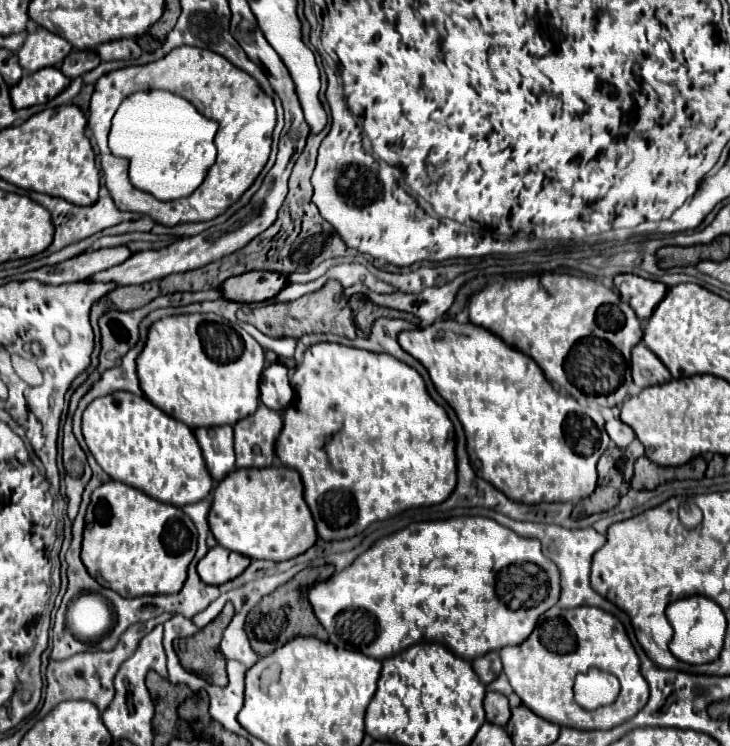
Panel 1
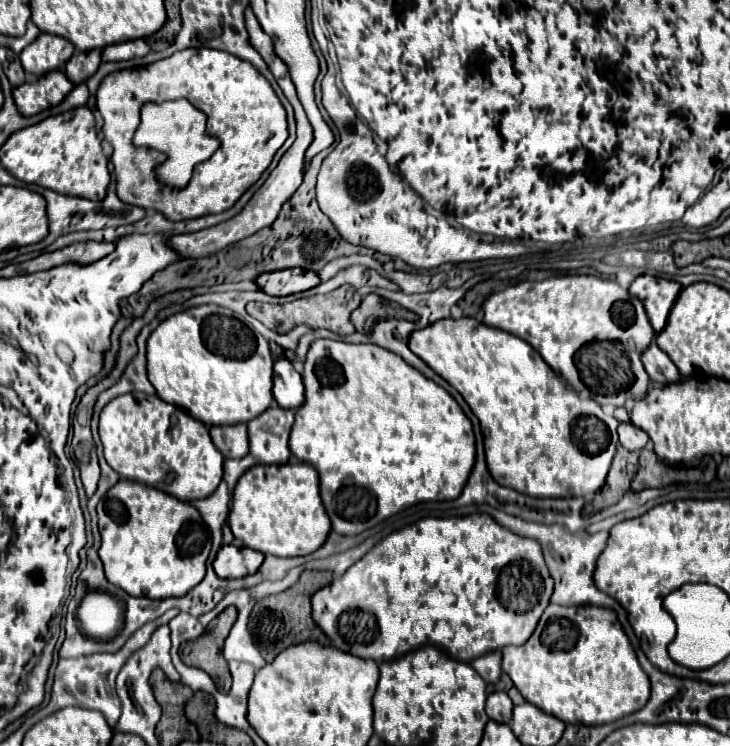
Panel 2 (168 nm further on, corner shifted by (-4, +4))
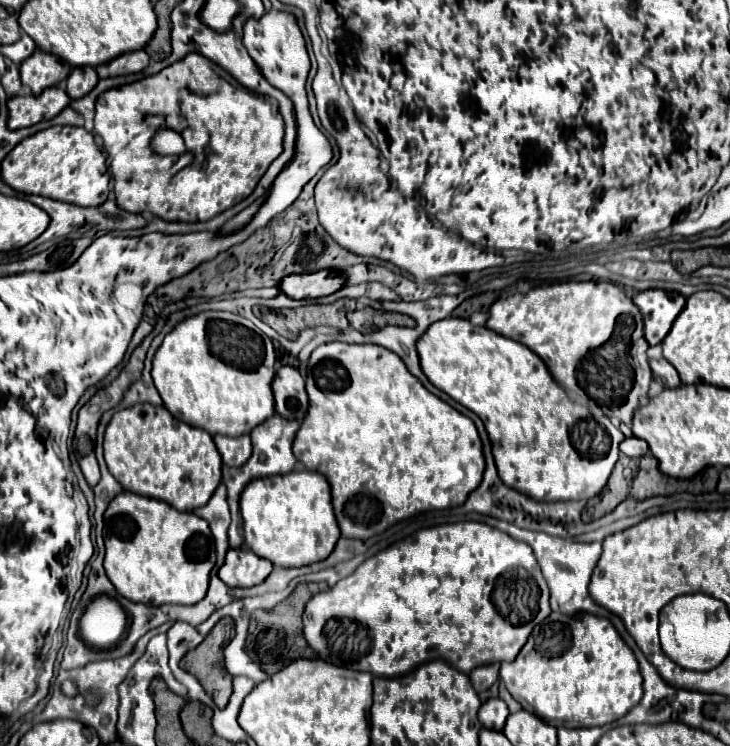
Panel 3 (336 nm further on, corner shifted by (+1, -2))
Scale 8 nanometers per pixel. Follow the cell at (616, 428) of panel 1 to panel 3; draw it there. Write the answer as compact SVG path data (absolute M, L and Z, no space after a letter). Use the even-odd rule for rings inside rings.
M635 436L625 438L625 440L621 442L621 452L627 454L627 456L631 456L631 458L639 458L639 456L647 454L647 450L649 450L647 442L641 440L641 438L635 438Z

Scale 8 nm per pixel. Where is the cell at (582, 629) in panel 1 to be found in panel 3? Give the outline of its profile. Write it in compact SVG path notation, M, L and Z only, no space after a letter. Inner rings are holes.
M551 612L551 616L537 624L537 628L531 632L519 656L513 662L501 662L501 680L523 710L535 714L547 724L553 724L555 728L587 728L615 722L637 706L643 694L643 676L639 672L637 658L623 642L615 626L605 618L581 612L575 616Z

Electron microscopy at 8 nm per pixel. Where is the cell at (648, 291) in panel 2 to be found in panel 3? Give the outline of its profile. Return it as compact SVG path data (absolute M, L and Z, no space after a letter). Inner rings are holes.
M667 290L639 292L633 302L639 306L645 322L645 338L651 346L661 344L671 330L675 318L685 306L685 296Z

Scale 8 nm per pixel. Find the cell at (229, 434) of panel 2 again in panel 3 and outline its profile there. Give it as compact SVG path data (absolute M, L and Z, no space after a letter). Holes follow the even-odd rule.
M247 434L237 436L237 438L213 436L213 440L215 440L217 450L223 458L223 464L227 464L227 466L241 466L251 456L251 440Z

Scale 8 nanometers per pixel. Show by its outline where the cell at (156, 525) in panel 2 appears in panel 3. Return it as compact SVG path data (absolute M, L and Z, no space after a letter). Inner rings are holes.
M133 492L117 494L107 512L105 512L105 528L111 538L105 538L105 572L111 584L117 588L121 596L133 602L161 606L161 604L183 604L191 606L205 598L209 586L209 572L215 566L215 540L211 536L209 524L195 516L193 512L179 512L163 500L139 496Z

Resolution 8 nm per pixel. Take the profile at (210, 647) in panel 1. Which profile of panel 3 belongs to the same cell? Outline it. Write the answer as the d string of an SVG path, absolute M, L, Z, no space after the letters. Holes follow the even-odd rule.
M231 618L217 622L211 634L187 656L183 658L183 668L191 672L203 686L203 690L213 698L219 708L225 708L231 696L231 680L233 676L227 674L223 664L223 648L233 638L235 626Z

